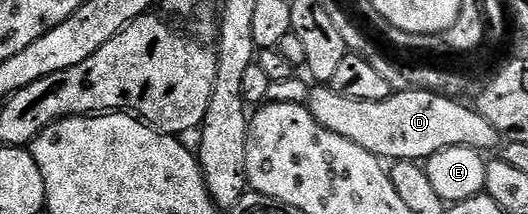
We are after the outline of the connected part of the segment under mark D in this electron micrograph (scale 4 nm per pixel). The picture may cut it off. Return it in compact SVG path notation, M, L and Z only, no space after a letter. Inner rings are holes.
M318 84L309 91L308 105L312 116L326 130L360 144L377 158L394 162L416 162L432 157L444 148L472 148L489 152L500 142L500 135L473 105L465 106L457 97L415 89L399 94L390 93L384 100L352 100L340 96L329 85Z

